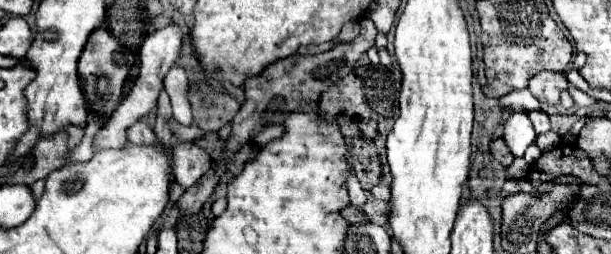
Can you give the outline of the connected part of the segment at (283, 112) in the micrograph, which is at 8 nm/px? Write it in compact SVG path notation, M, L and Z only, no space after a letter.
M362 19L362 31L352 43L340 43L332 47L330 51L324 51L318 55L298 55L296 53L292 57L280 59L268 65L268 69L264 69L258 77L246 79L244 83L246 103L240 107L238 115L232 119L232 135L228 139L226 155L230 157L232 153L236 153L238 147L248 143L264 125L282 123L302 101L318 101L322 91L326 91L338 79L346 77L354 69L354 63L360 59L360 55L366 53L370 47L374 47L376 33L378 31L372 19Z

